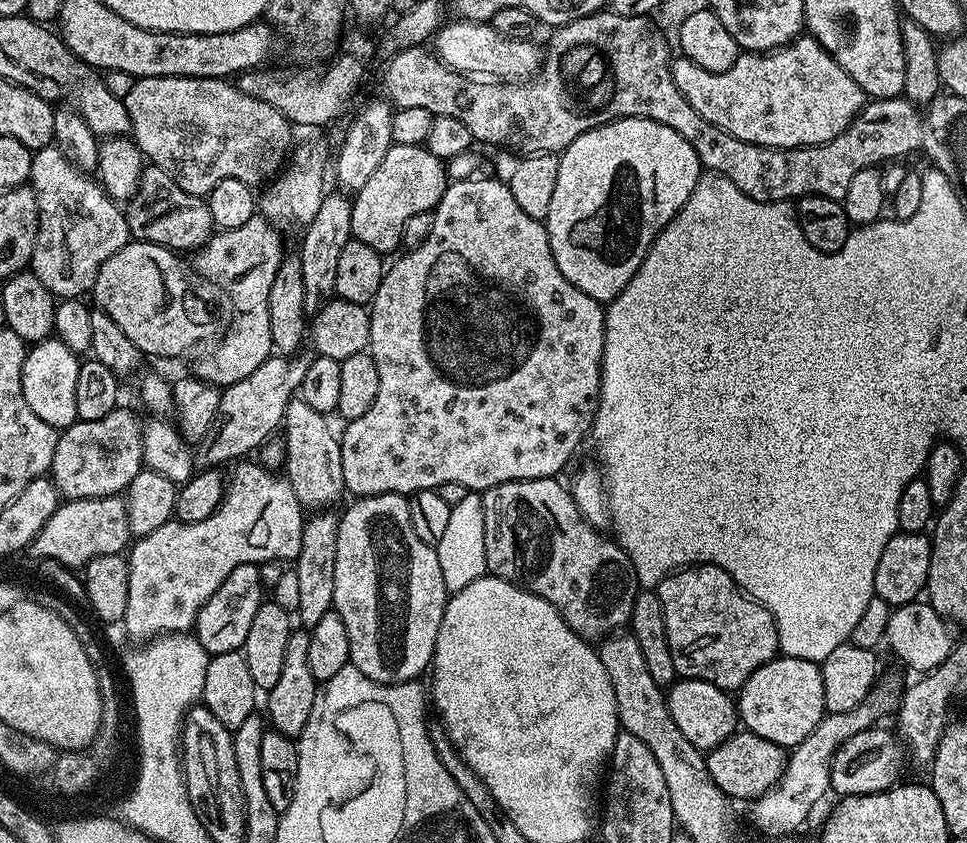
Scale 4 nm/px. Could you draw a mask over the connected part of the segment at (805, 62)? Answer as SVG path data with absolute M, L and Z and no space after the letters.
M801 34L783 48L774 48L771 52L744 52L730 70L721 72L702 70L702 66L694 62L676 58L672 61L672 77L674 86L682 90L682 98L686 98L706 122L714 122L714 126L726 130L726 134L734 134L734 138L742 138L742 142L771 148L805 148L807 144L830 142L850 126L866 103L858 82L854 82L854 78L850 78L850 74L846 74L846 70L842 70L836 59L810 34Z

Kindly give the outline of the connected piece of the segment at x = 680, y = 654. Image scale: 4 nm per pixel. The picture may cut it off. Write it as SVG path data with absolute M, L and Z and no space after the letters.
M685 566L665 578L654 591L662 602L670 654L681 677L739 690L758 666L775 660L780 652L770 610L745 594L718 566Z

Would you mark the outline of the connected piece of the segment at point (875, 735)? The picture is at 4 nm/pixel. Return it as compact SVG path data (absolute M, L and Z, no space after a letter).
M873 726L862 730L862 734L854 734L854 738L842 742L842 746L832 756L832 765L830 766L831 791L837 792L835 795L840 798L884 792L901 779L900 756L902 760L902 744L895 731L887 732L884 726Z

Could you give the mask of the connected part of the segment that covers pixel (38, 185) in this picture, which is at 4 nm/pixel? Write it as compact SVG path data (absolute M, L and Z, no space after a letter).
M54 144L33 153L29 185L38 200L38 234L30 271L57 298L80 298L91 293L102 262L130 242L121 205L105 194L93 175L77 168Z

